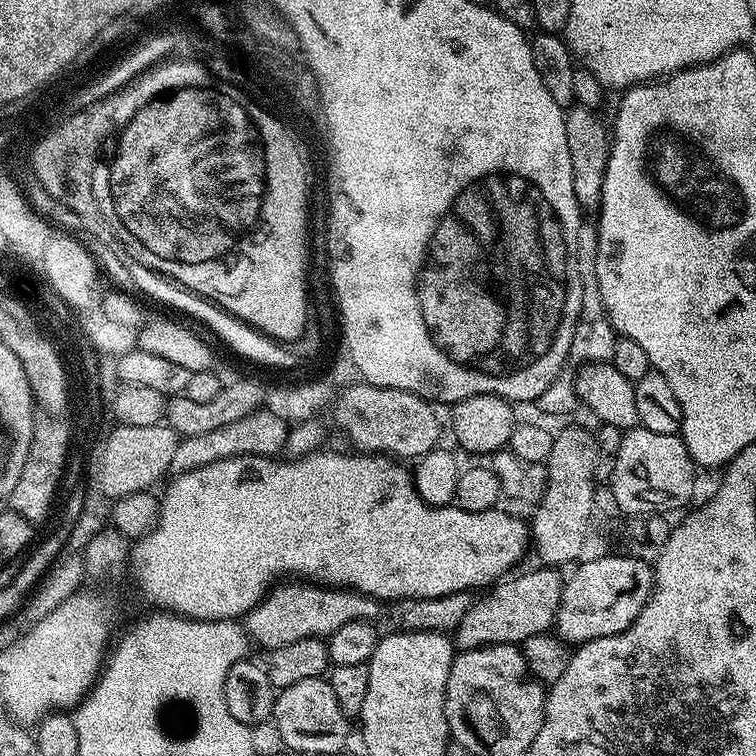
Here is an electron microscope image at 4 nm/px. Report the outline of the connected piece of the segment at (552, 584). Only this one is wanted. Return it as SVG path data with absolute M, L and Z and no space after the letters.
M537 566L533 572L521 576L509 575L491 585L466 610L466 618L454 629L454 644L457 649L482 648L490 644L519 645L534 634L549 631L555 625L558 606L562 598L565 577L559 576L552 566Z

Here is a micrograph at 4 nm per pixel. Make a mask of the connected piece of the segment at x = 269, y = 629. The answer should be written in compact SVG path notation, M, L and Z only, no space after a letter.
M296 578L291 582L280 582L269 588L267 594L249 610L246 617L246 627L253 645L261 644L265 650L271 650L281 648L283 644L289 644L311 636L327 638L331 636L334 630L338 630L338 626L346 626L346 622L351 620L375 621L380 608L381 605L372 597L354 592L351 588L330 588L323 584L313 584Z

